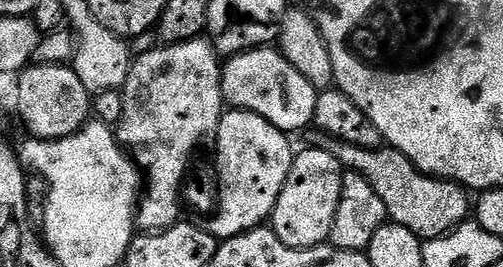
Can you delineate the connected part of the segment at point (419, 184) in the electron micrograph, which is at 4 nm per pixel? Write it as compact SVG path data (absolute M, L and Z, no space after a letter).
M320 133L318 137L318 149L333 155L344 171L365 176L365 180L373 184L373 192L381 196L388 219L399 226L409 228L409 232L413 232L417 237L424 240L439 238L442 234L457 229L466 218L468 221L473 202L468 191L458 182L448 182L445 178L433 178L430 174L421 173L399 150L366 150L343 142L340 138L331 138L325 133Z

